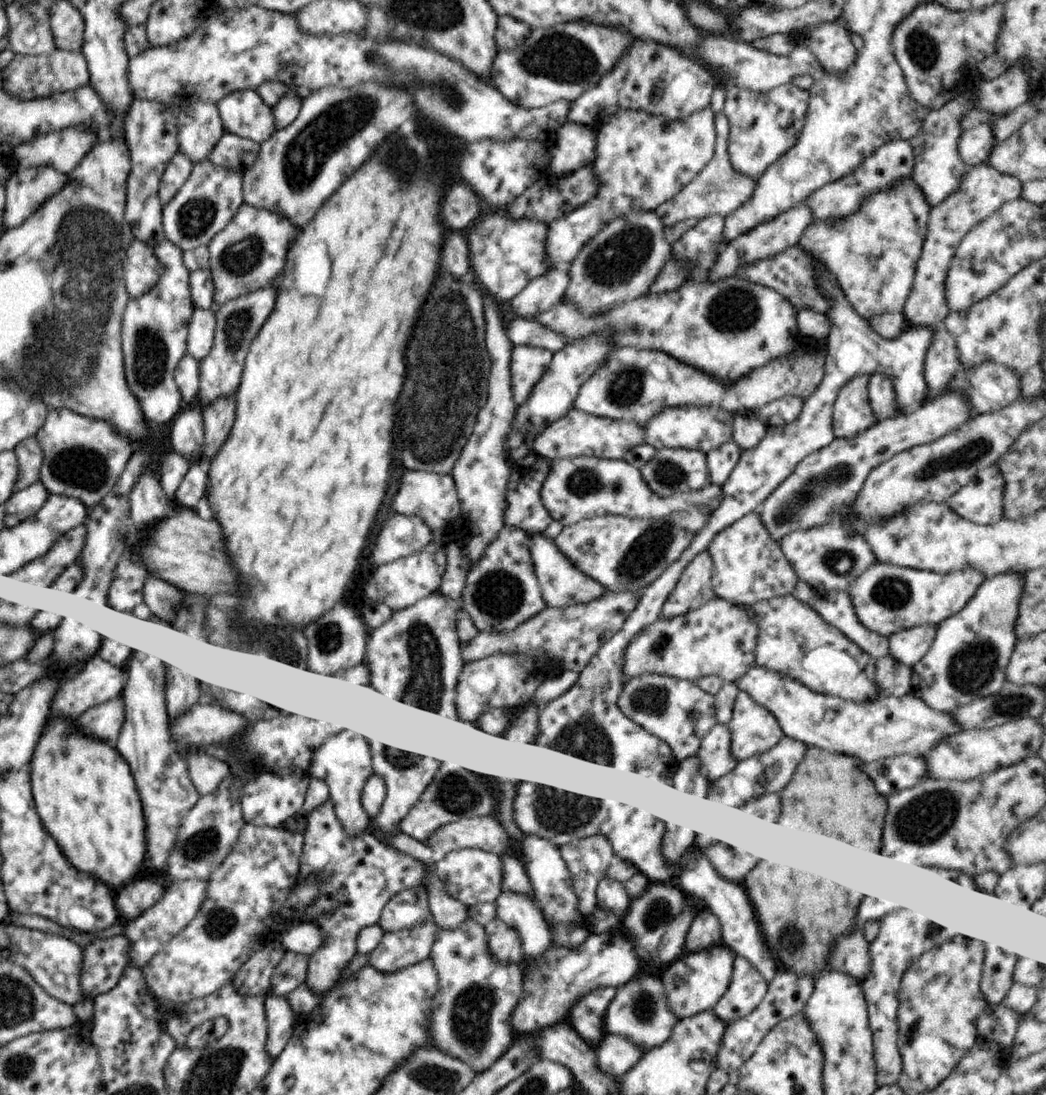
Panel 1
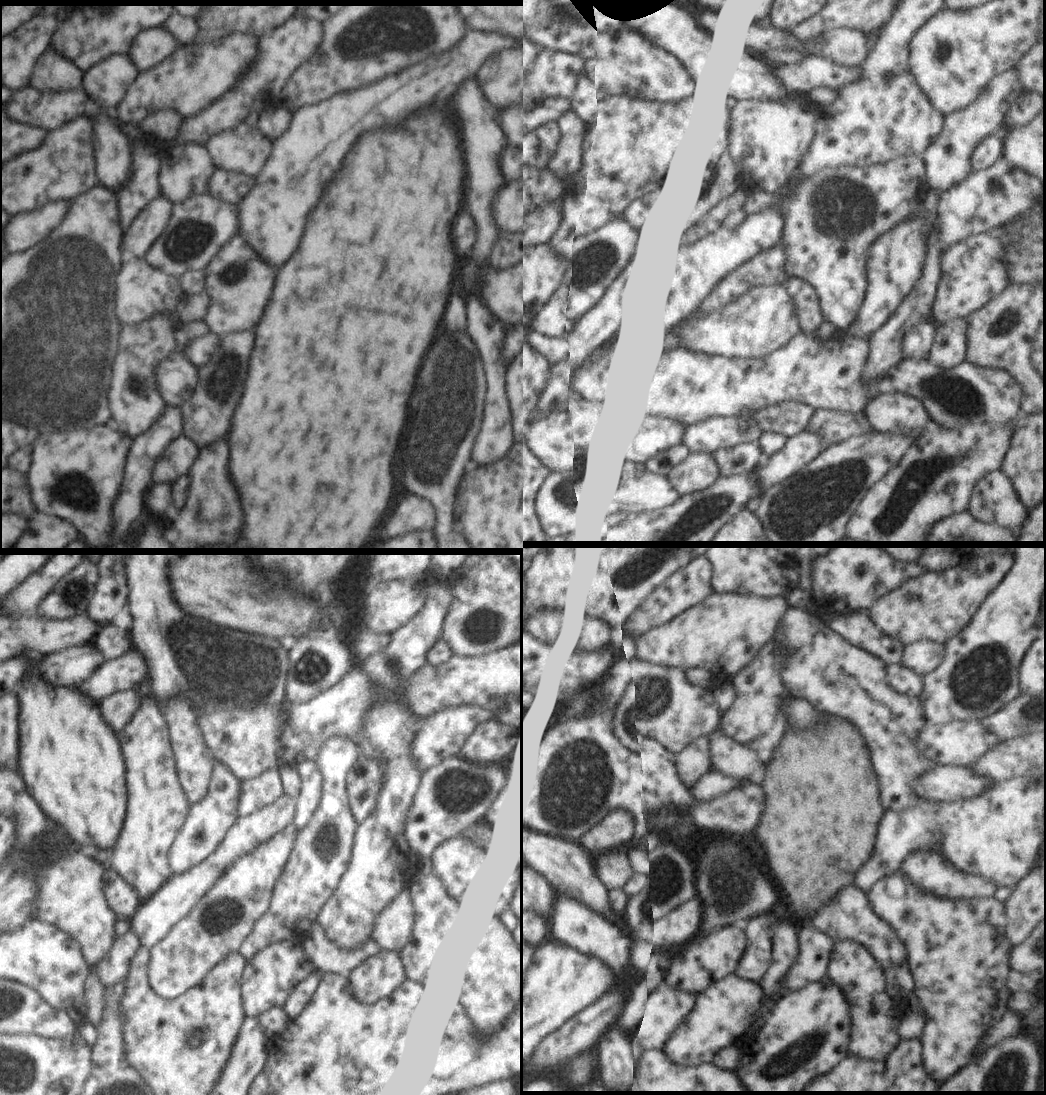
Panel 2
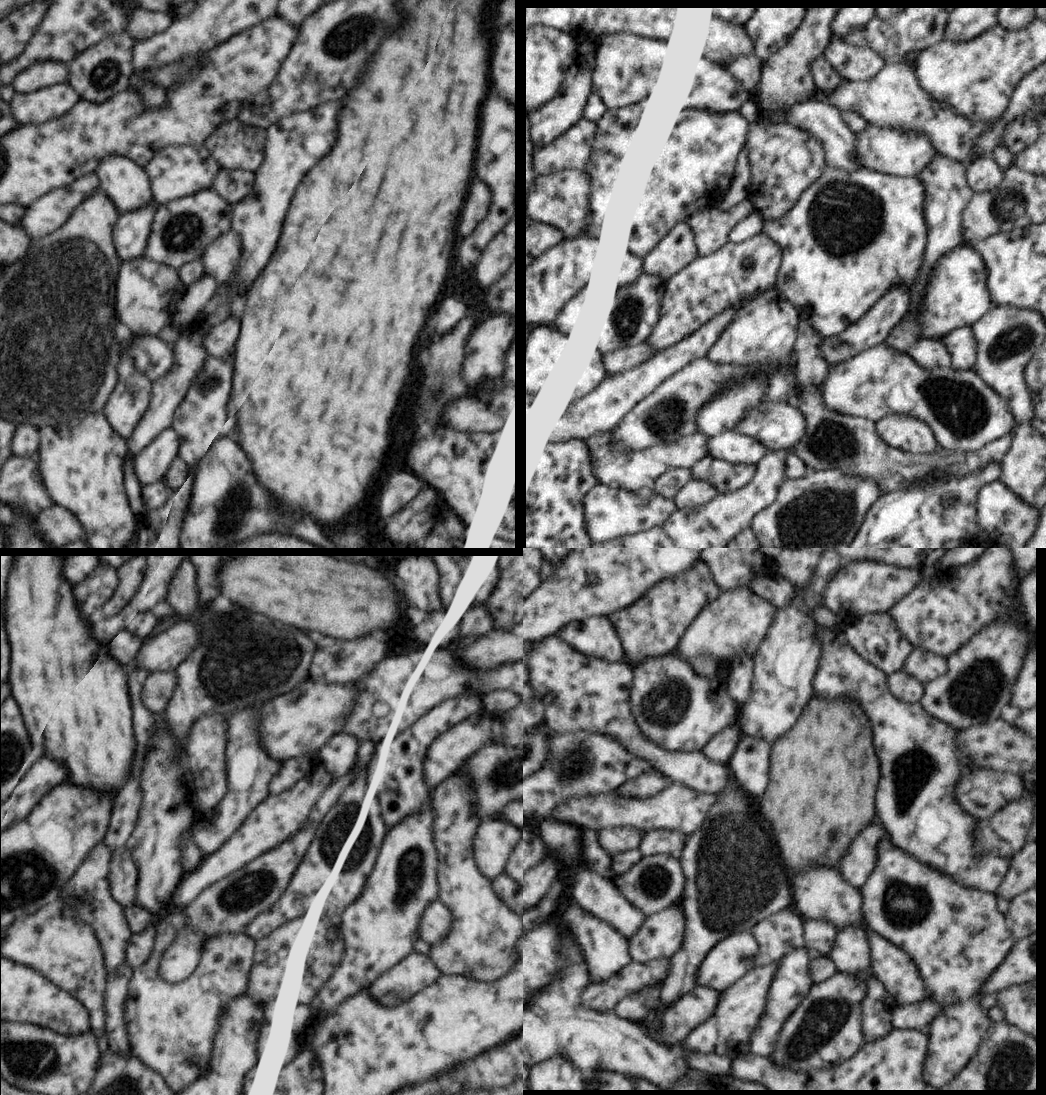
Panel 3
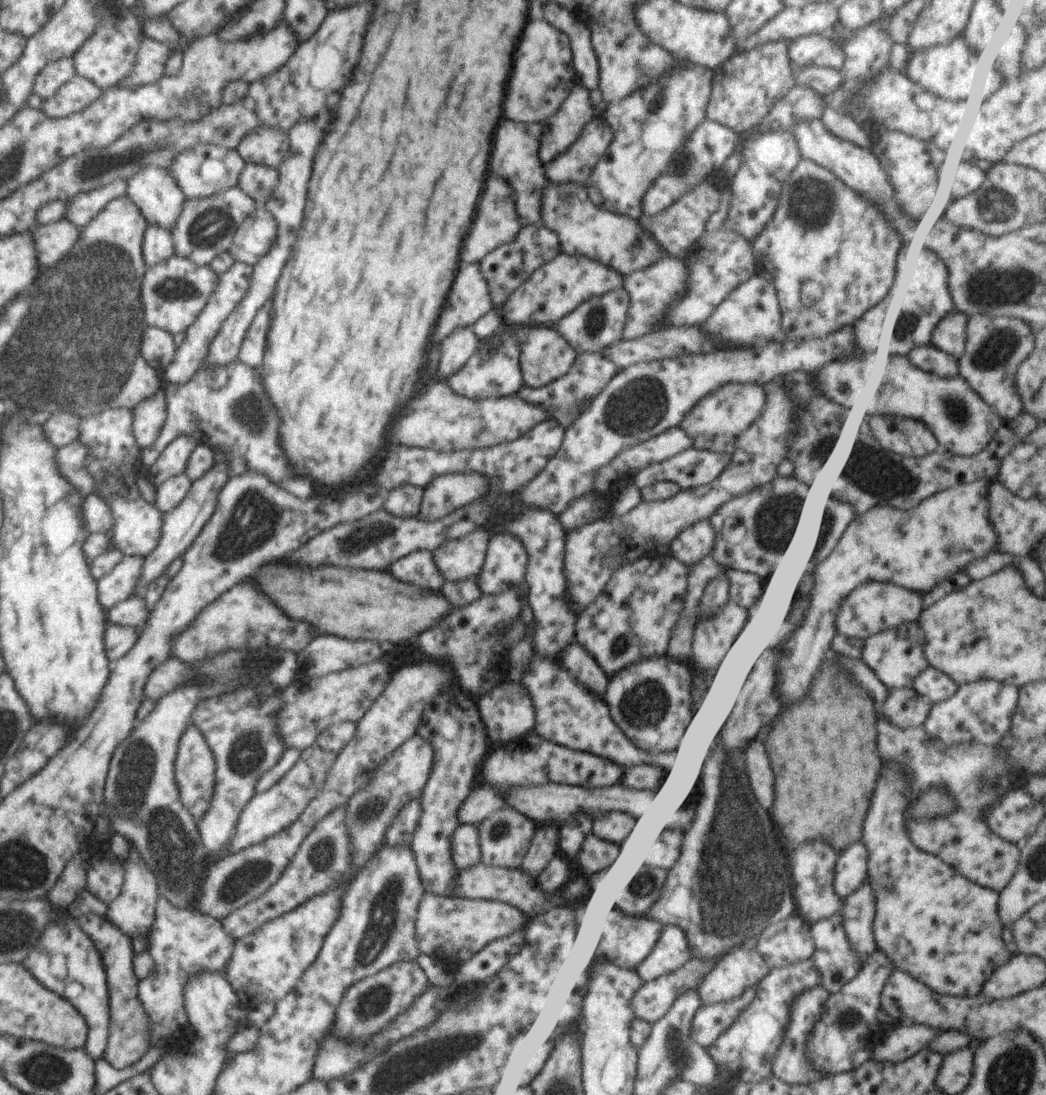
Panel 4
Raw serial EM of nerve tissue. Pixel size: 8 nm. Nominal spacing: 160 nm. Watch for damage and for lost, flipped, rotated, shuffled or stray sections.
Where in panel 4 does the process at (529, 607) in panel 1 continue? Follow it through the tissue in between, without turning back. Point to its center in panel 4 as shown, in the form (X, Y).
(506, 566)

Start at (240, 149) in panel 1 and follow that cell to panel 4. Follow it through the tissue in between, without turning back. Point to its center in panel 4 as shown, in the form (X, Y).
(258, 181)

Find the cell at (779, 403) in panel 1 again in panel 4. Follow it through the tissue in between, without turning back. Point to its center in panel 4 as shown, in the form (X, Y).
(728, 411)

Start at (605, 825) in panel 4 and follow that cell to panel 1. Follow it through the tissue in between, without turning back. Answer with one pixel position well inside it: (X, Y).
(611, 897)

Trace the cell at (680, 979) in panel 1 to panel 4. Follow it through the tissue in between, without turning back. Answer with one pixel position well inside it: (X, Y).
(737, 972)

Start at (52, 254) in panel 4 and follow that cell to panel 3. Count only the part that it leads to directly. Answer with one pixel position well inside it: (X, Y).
(8, 243)

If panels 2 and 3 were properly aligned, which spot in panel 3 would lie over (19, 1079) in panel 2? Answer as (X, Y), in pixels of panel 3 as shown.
(25, 1058)

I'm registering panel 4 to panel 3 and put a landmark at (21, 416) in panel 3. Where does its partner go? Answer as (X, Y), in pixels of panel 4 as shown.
(46, 412)

